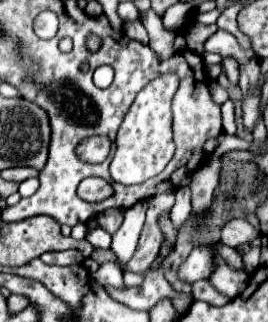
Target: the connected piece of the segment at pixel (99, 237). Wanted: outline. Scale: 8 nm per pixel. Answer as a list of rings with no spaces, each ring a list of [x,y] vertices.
[[[92,229],[88,233],[88,241],[94,245],[94,247],[100,247],[100,249],[108,249],[110,243],[112,243],[112,235],[106,233],[104,229]]]

